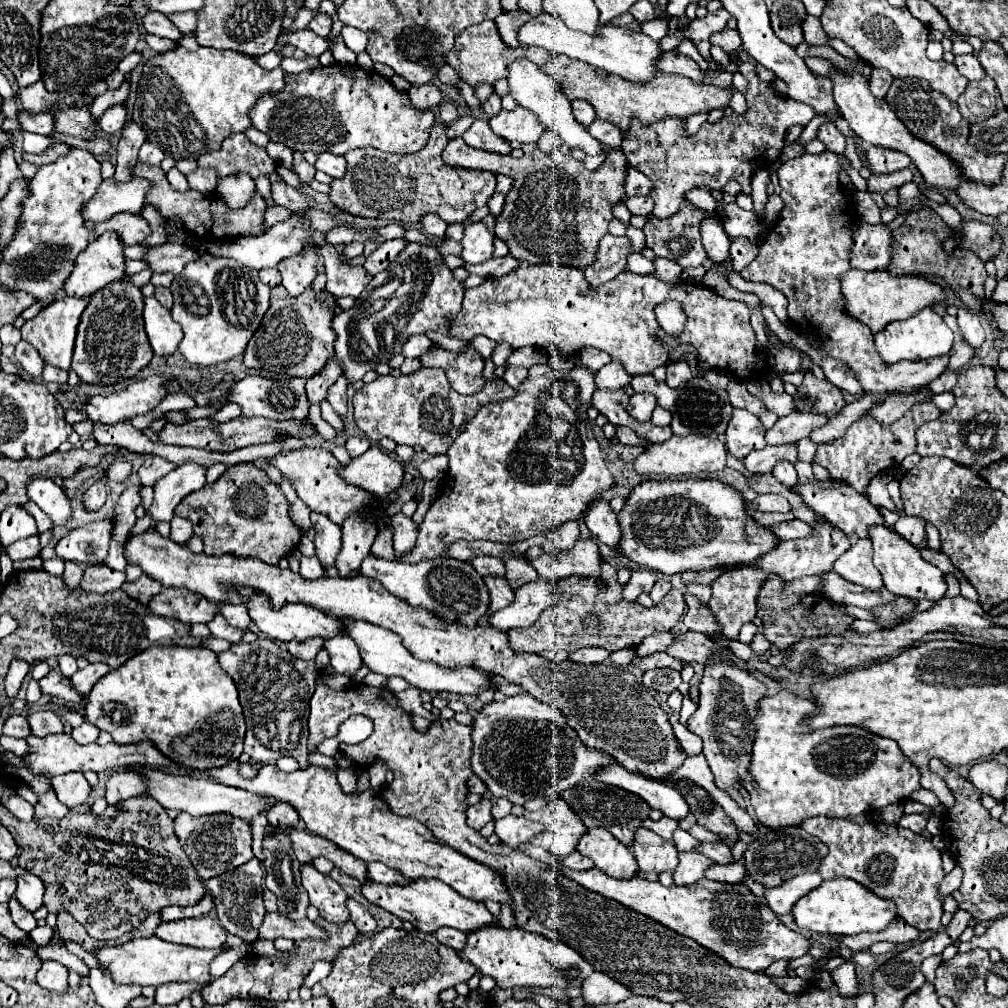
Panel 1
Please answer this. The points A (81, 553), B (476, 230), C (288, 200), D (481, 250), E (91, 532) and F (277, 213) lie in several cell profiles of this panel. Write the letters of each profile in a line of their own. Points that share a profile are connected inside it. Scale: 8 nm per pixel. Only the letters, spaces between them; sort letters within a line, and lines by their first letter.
A E
B D
C
F

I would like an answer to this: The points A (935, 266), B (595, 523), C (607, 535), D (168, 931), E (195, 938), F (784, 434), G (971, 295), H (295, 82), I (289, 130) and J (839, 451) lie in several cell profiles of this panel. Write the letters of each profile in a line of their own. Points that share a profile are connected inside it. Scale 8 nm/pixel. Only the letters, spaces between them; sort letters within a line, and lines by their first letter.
A G
B C
D E
F
H I
J

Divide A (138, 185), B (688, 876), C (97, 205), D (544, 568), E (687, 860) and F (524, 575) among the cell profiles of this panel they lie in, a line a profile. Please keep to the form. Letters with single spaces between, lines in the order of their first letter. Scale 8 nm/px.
A C
B E
D
F

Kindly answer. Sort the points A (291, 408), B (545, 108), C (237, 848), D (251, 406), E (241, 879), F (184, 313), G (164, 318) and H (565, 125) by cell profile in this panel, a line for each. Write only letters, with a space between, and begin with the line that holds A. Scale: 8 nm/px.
A D
B H
C
E
F
G

